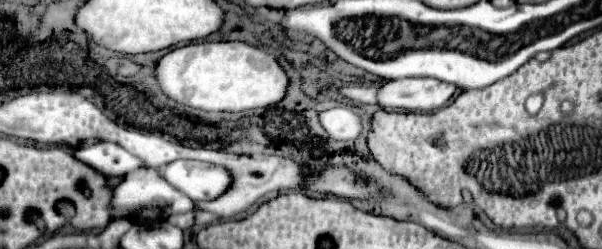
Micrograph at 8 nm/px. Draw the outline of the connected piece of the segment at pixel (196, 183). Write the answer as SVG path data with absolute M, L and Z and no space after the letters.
M176 160L158 168L158 172L192 200L214 200L232 184L230 170L200 160Z

